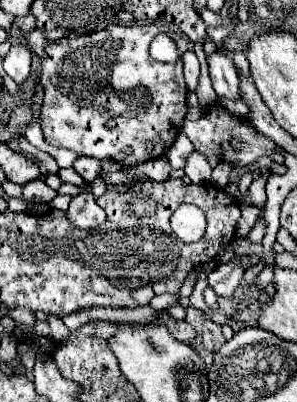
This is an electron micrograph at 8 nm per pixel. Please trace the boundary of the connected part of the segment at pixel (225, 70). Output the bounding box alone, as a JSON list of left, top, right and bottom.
[209,52,241,100]

